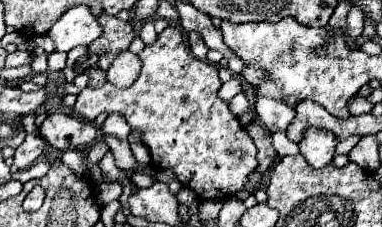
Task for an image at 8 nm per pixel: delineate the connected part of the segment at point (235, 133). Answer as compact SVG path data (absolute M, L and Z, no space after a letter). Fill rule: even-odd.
M166 27L162 33L158 33L156 41L146 45L140 53L138 59L142 61L142 71L138 79L128 87L128 89L118 89L110 81L106 81L102 87L90 87L86 85L76 99L76 115L80 115L86 121L94 121L100 113L120 113L126 117L128 125L136 131L142 133L142 143L148 147L152 161L150 165L154 169L168 169L176 175L176 179L192 189L200 201L208 199L226 199L232 193L240 191L244 187L244 181L248 173L252 173L258 167L256 159L256 145L252 137L246 133L246 129L240 125L238 117L228 109L228 103L218 99L218 89L220 89L220 79L218 79L218 67L196 59L188 45L184 43L184 37L180 29L176 27ZM242 151L244 157L236 157L234 153Z

